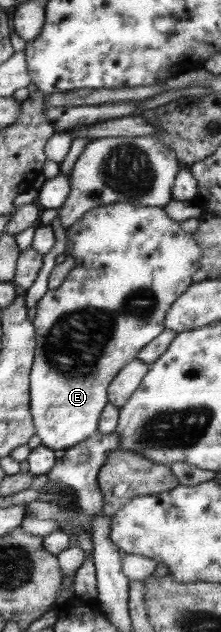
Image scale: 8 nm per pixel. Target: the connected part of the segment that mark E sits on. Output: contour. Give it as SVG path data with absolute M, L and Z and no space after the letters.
M123 202L108 203L88 209L64 230L66 243L68 243L68 255L71 255L71 259L73 259L73 267L71 267L63 282L57 288L43 293L43 296L35 305L35 316L32 324L36 328L36 347L28 381L29 411L35 434L39 437L41 446L48 447L57 454L68 447L75 446L76 443L83 442L84 439L97 432L101 410L109 404L107 394L109 382L116 377L125 365L136 358L141 347L147 345L149 341L155 339L164 330L164 317L167 314L167 309L171 309L176 299L191 286L189 277L197 271L197 265L200 265L200 258L202 257L202 247L196 242L193 235L182 229L178 221L170 218L162 207Z

